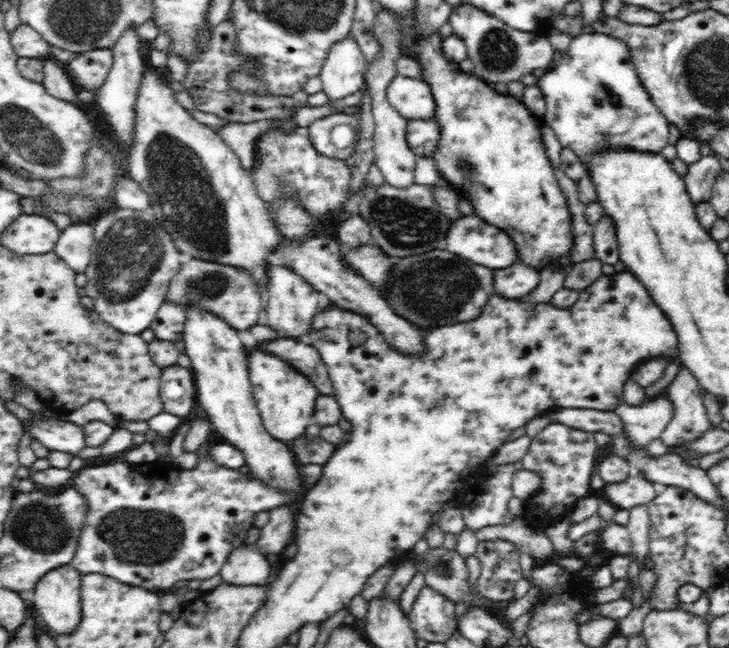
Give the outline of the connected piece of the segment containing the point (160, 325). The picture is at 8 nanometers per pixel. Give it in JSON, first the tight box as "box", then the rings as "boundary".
{"box":[151,300,186,342],"boundary":[[[164,300],[160,304],[155,319],[152,320],[151,329],[158,340],[166,342],[182,342],[184,322],[186,315],[184,308],[175,302]]]}

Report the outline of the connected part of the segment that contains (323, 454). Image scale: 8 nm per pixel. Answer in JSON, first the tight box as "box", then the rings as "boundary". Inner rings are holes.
{"box":[290,434,336,466],"boundary":[[[305,434],[290,440],[290,451],[294,454],[294,458],[300,466],[304,465],[320,465],[328,462],[328,459],[336,449],[334,444],[330,444],[321,436],[308,439]]]}

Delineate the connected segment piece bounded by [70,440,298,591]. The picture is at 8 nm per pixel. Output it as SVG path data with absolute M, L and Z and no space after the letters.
M208 440L196 451L199 456L199 463L190 470L182 469L174 463L167 461L155 461L154 463L135 464L127 463L126 461L117 461L116 464L110 463L102 465L94 465L92 467L84 467L78 472L74 478L73 488L80 494L84 494L84 498L88 501L88 511L86 511L86 520L80 532L80 538L77 540L77 547L74 559L70 565L78 570L82 575L84 574L104 574L113 579L119 580L122 584L130 584L132 586L140 586L140 588L148 588L148 590L166 590L166 588L173 588L173 584L180 582L180 580L206 580L212 578L221 572L222 566L228 559L228 556L236 548L247 545L248 531L253 527L253 523L258 512L270 511L283 505L289 505L295 502L297 493L284 493L284 490L274 489L268 487L255 478L247 477L246 474L240 473L238 468L228 468L221 464L216 464L209 456L209 452L214 444Z

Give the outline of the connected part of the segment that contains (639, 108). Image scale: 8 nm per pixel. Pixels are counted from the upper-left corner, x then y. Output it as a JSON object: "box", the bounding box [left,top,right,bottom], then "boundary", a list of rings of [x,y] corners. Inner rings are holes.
{"box":[537,30,670,163],"boundary":[[[586,30],[571,40],[554,72],[537,74],[537,87],[546,105],[542,122],[552,128],[562,147],[574,151],[582,163],[593,153],[617,149],[660,153],[668,145],[670,123],[640,83],[631,58],[624,41]]]}

